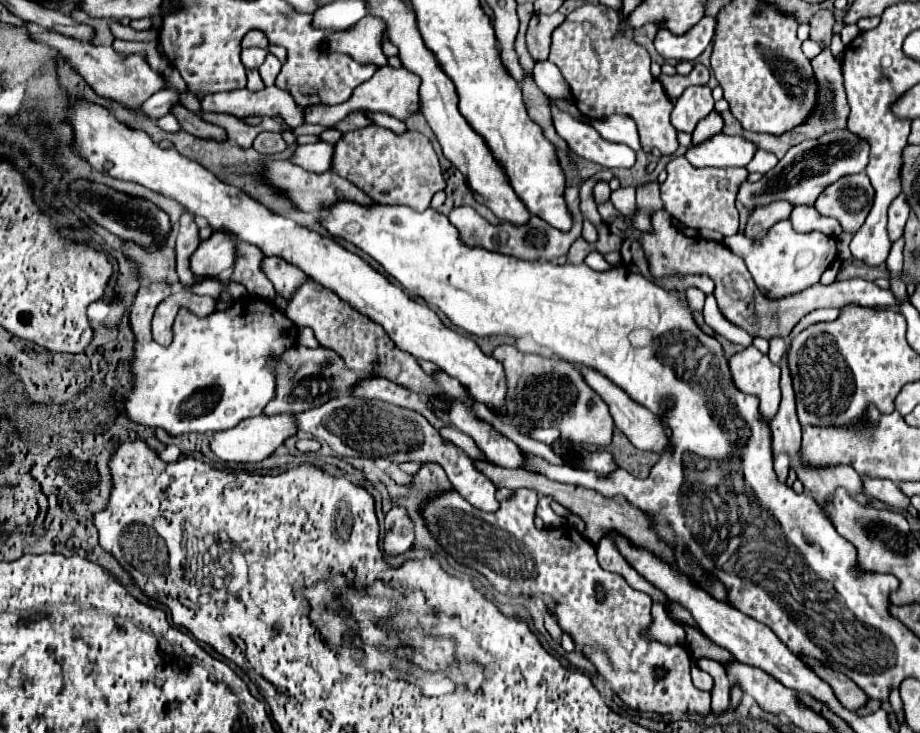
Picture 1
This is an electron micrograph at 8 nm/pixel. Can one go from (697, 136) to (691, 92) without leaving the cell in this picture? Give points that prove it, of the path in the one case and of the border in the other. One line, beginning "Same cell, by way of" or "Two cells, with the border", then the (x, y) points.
Two cells, with the border (692, 134), (698, 121), (707, 117), (715, 110)

